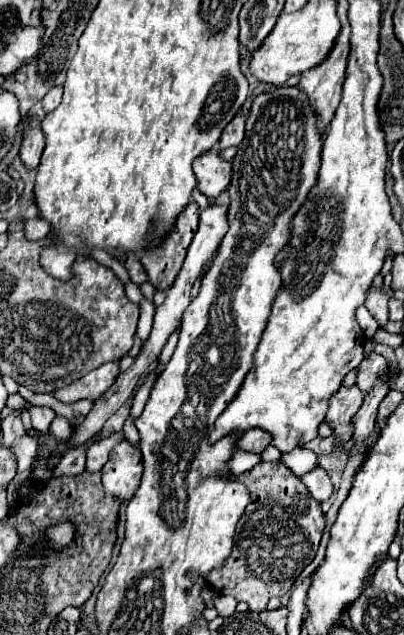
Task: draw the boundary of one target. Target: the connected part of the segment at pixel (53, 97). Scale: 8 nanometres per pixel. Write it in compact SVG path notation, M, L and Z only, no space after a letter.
M55 86L55 88L51 88L45 94L45 98L43 98L43 110L45 112L53 112L59 106L59 102L61 102L61 86Z

